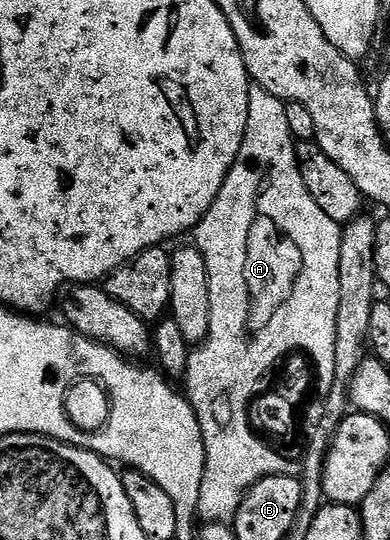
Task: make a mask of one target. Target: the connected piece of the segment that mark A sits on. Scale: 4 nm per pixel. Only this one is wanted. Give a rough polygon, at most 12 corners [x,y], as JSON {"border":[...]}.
{"border":[[249,86],[242,149],[194,229],[210,329],[182,383],[195,512],[297,474],[244,411],[336,384],[341,224],[298,173],[284,100]]}

